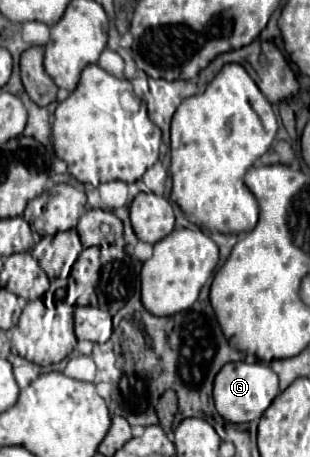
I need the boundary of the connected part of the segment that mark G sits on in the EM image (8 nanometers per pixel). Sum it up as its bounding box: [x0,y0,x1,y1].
[213,362,279,422]

